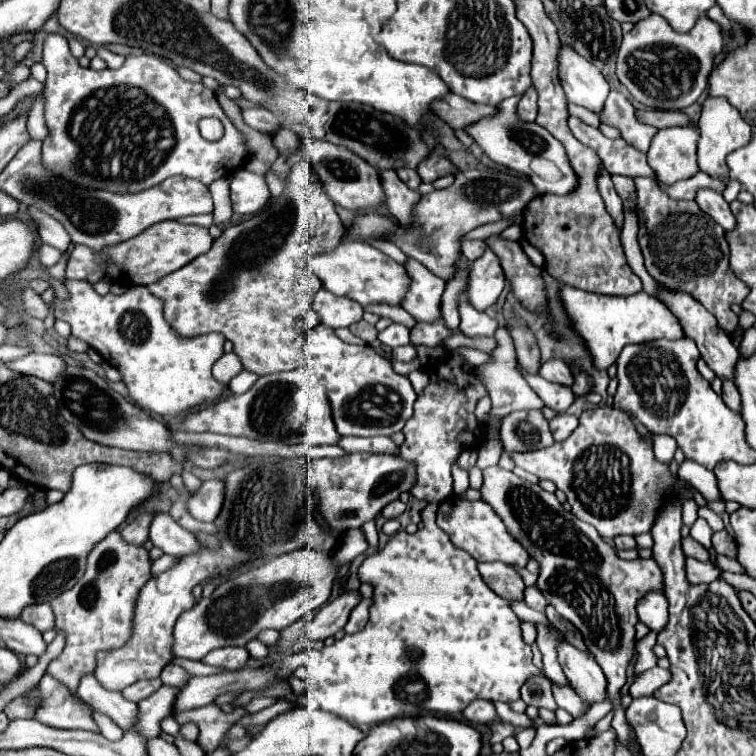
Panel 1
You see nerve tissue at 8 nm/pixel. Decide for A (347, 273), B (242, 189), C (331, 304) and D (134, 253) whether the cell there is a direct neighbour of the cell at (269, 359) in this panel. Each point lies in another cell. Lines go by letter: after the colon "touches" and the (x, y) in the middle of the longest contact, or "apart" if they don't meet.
A: touches (313, 256)
B: touches (259, 210)
C: touches (311, 306)
D: touches (184, 265)

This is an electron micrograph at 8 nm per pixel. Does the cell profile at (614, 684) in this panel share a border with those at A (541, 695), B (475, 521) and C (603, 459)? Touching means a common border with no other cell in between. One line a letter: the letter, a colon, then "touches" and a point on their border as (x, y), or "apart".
A: apart
B: touches (506, 527)
C: touches (591, 525)

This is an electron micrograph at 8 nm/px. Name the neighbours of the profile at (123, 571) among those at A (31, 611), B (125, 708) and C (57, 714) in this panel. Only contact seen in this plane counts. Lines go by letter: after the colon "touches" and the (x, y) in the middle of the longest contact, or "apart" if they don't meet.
A: touches (53, 614)
B: touches (80, 680)
C: touches (61, 682)

